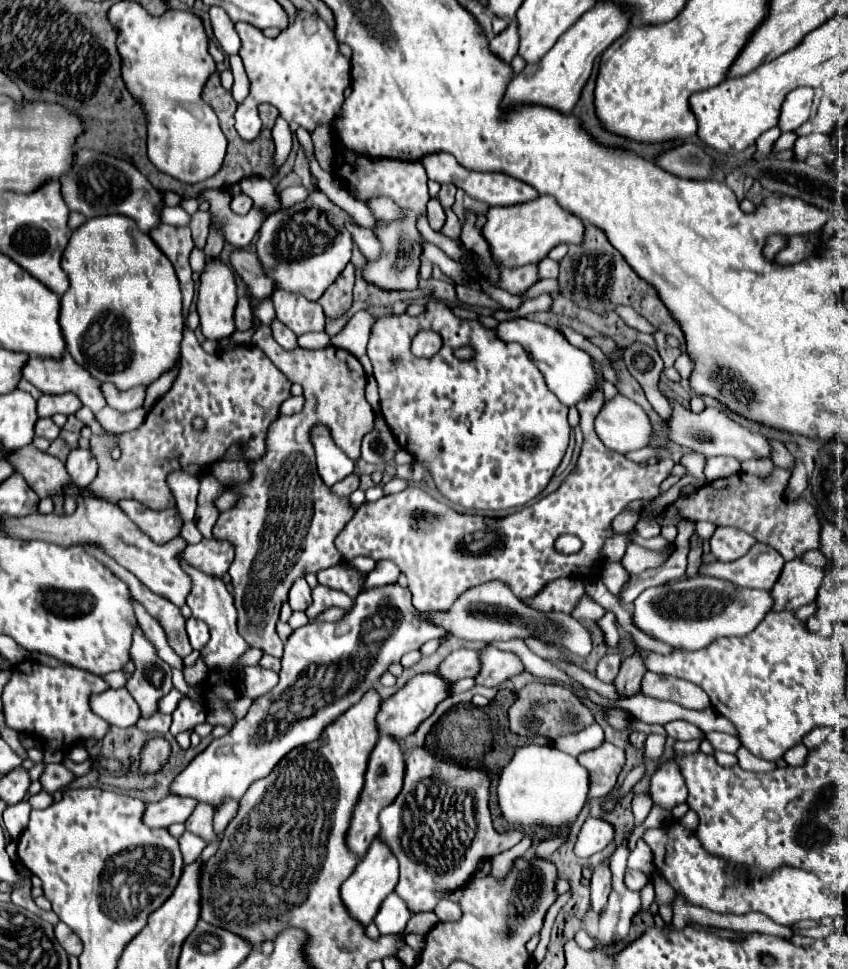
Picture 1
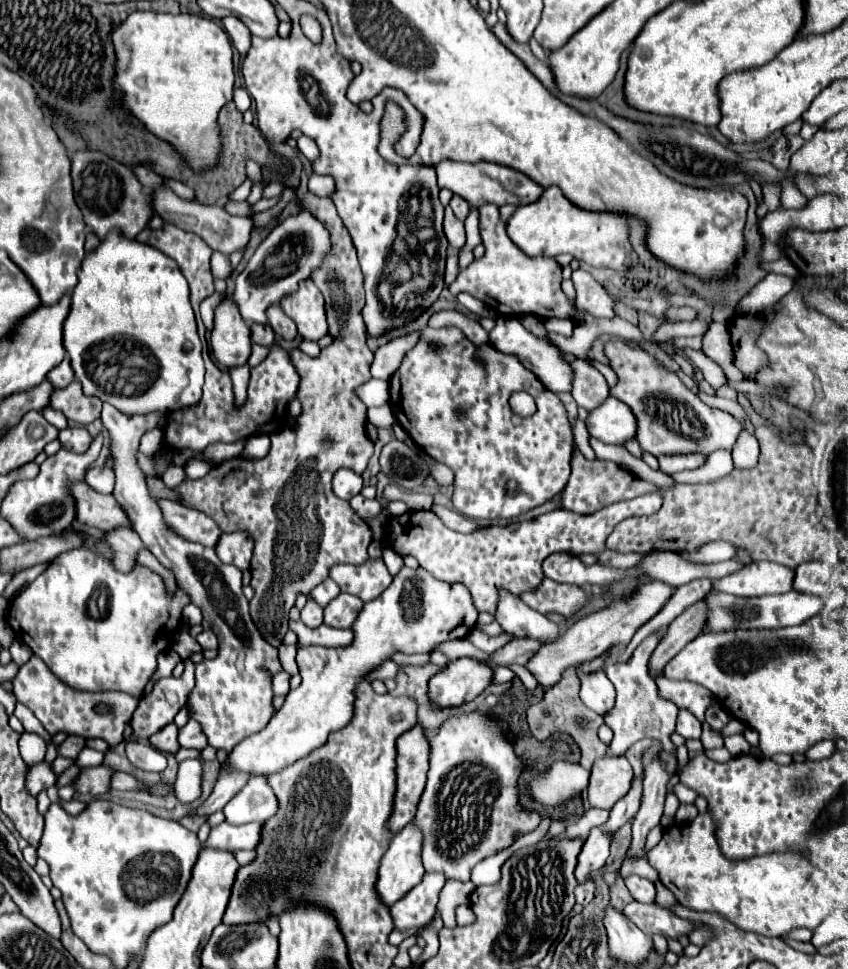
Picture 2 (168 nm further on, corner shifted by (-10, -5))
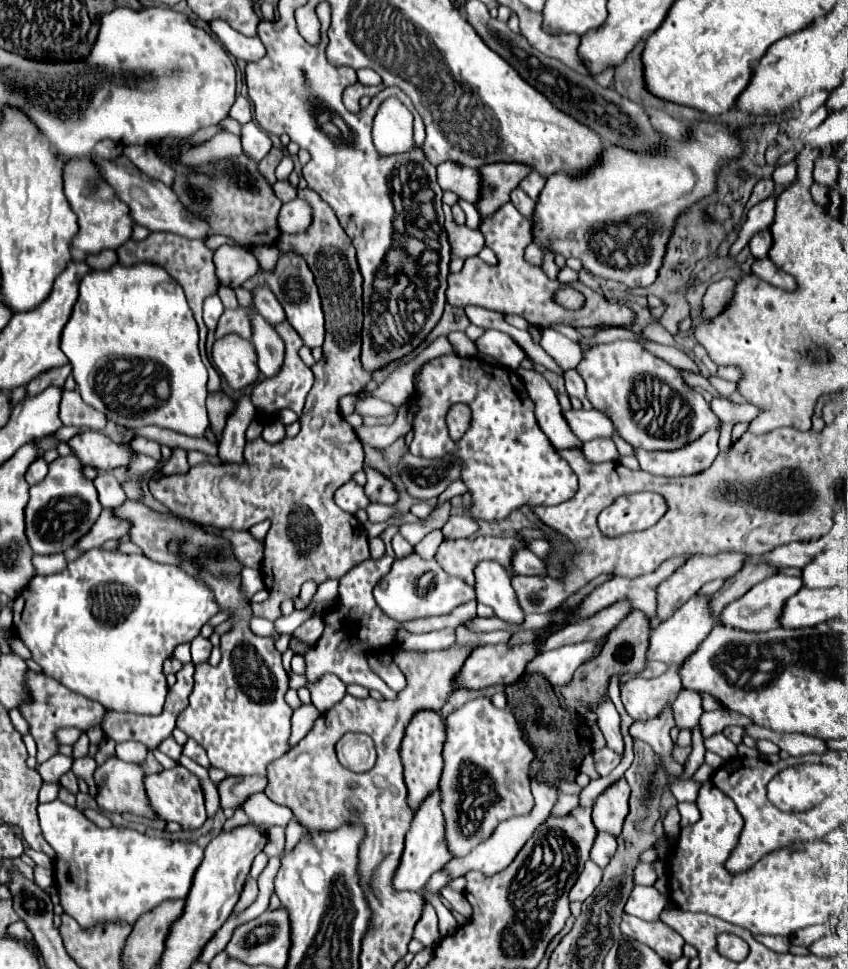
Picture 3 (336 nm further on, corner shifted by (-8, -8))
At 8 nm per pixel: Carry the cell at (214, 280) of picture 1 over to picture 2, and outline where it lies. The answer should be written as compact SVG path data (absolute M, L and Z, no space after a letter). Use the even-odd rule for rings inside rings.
M226 297L216 307L210 343L212 343L214 357L224 367L236 367L248 361L248 355L252 349L250 327L240 317L240 311L236 309L236 303L232 301L232 297Z

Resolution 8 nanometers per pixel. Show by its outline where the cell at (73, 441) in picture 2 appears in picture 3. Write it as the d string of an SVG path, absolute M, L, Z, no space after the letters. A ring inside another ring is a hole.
M84 430L68 442L82 464L90 464L98 470L126 468L134 456L128 446L112 442L108 436L96 430Z

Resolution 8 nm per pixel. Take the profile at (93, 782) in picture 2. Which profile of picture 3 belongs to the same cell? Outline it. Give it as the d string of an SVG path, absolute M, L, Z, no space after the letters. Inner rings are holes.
M112 756L103 765L96 768L94 779L96 784L98 784L96 802L102 808L102 812L110 812L110 814L134 814L134 816L148 818L148 820L156 818L156 812L150 808L150 800L146 796L144 770L142 770L140 764L128 764L128 762L120 760L118 756Z

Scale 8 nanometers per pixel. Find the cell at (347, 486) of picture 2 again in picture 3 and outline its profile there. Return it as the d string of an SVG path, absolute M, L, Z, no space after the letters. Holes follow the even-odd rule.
M350 480L350 482L346 482L342 488L338 488L334 500L336 500L336 504L338 504L342 510L346 510L346 512L350 512L350 514L354 514L354 512L358 512L360 508L366 508L366 506L370 504L370 500L368 500L366 494L364 494L364 488L358 486L354 480Z

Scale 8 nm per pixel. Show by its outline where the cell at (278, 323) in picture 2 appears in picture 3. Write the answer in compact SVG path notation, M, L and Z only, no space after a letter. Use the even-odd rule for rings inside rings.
M258 284L254 288L254 306L256 310L270 322L270 324L280 324L286 320L282 306L278 304L276 296L270 292L270 288L266 288L266 284Z

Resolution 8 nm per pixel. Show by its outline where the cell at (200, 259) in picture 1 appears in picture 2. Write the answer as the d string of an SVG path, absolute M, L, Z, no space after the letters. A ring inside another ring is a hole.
M214 253L210 267L212 267L212 275L218 279L226 279L232 273L232 267L230 267L228 257L224 253Z

